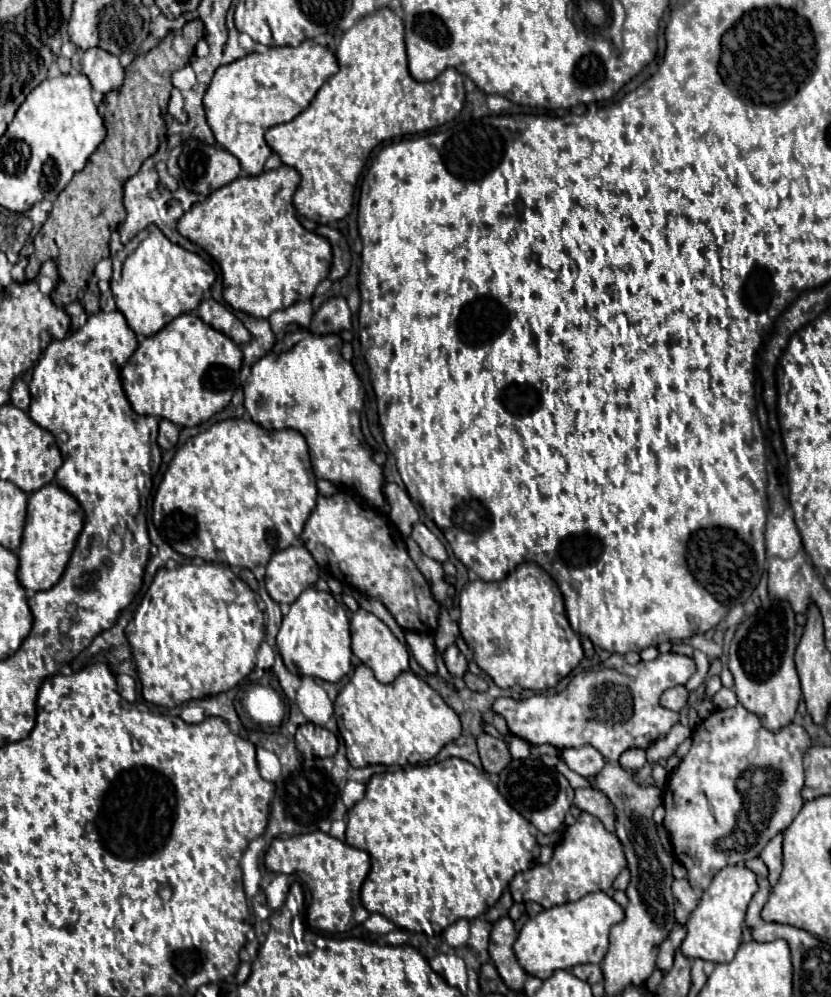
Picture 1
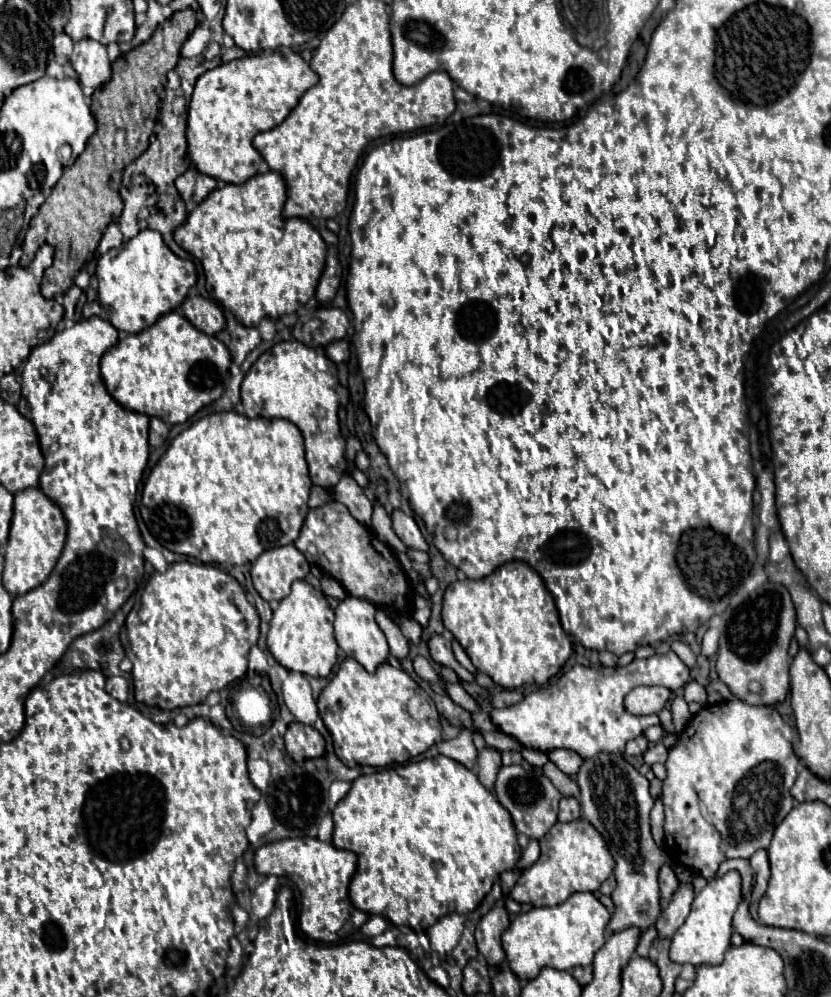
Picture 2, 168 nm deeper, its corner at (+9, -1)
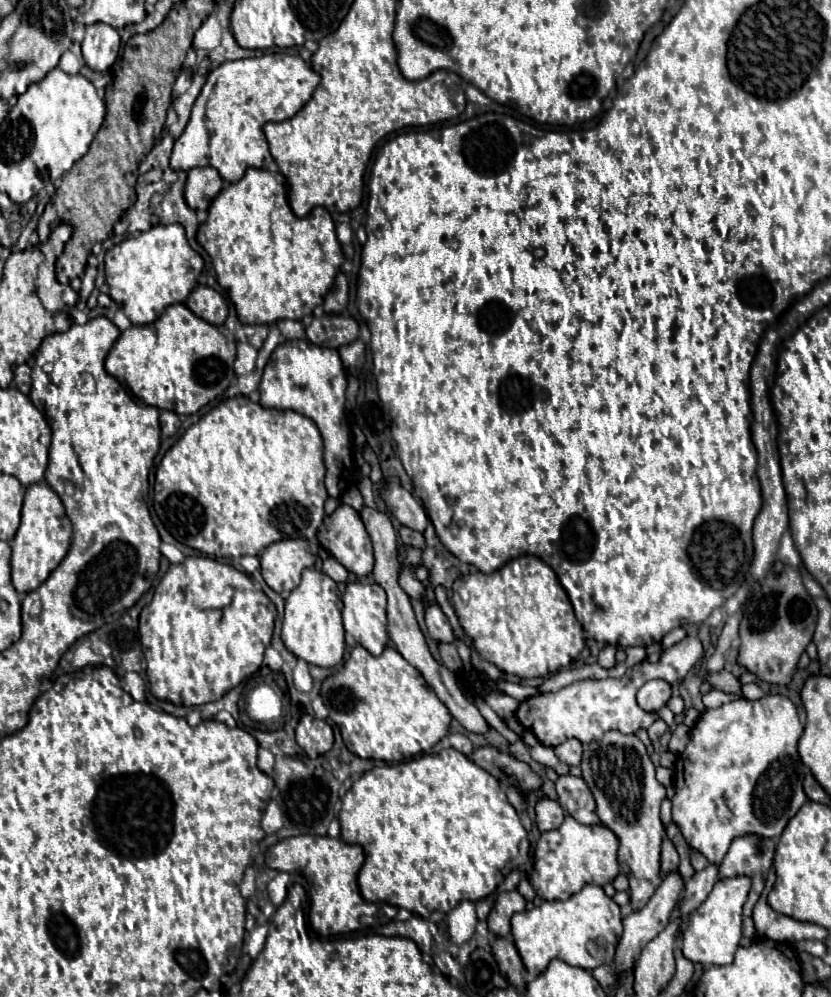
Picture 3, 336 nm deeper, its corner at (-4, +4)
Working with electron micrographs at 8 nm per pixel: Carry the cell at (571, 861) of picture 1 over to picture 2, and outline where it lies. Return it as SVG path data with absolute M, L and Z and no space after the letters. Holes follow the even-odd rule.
M583 818L567 824L557 822L539 840L539 844L541 844L539 860L519 876L515 888L511 890L511 898L519 904L523 902L533 906L561 904L575 892L595 892L601 886L601 882L613 872L615 862L607 850L605 840Z

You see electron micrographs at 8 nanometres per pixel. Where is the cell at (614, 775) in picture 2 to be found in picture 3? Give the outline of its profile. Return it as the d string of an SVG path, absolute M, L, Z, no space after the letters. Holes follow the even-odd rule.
M608 731L600 741L584 745L582 777L588 783L600 821L618 837L618 863L630 881L630 905L634 911L644 907L660 887L660 847L666 829L660 819L660 803L666 797L664 785L656 779L656 769L646 747L636 735Z

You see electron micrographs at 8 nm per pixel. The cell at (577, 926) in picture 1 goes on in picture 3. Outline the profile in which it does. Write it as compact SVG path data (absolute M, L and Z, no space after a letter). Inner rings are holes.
M586 885L568 901L544 901L542 905L516 913L512 917L512 939L522 957L528 975L538 977L546 971L552 959L562 959L568 965L594 969L610 965L618 937L610 927L612 899L598 885Z

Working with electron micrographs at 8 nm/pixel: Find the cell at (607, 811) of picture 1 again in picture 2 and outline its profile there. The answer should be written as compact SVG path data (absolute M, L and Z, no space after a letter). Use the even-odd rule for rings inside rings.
M547 762L547 764L543 766L543 772L545 772L545 776L553 782L553 786L555 786L563 796L575 796L575 798L579 798L579 788L577 788L577 784L575 784L567 774L563 774L555 764Z

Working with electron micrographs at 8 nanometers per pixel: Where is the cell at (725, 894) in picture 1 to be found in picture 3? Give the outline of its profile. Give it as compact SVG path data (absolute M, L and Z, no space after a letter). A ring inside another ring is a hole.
M746 875L722 879L716 883L708 899L690 915L690 925L682 933L682 953L694 963L710 965L728 965L734 959L742 937L742 907L750 891L750 879Z

